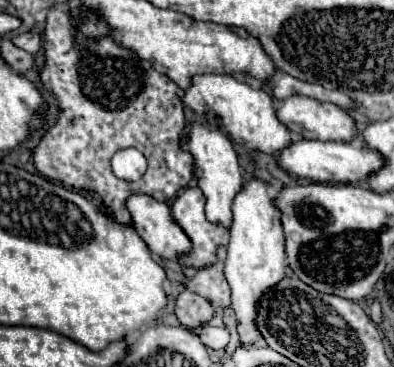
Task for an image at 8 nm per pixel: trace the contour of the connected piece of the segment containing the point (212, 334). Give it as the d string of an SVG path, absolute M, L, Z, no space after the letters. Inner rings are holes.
M205 325L199 331L199 339L203 341L205 347L211 347L213 351L221 351L229 343L229 331L227 327L215 327L215 325Z

